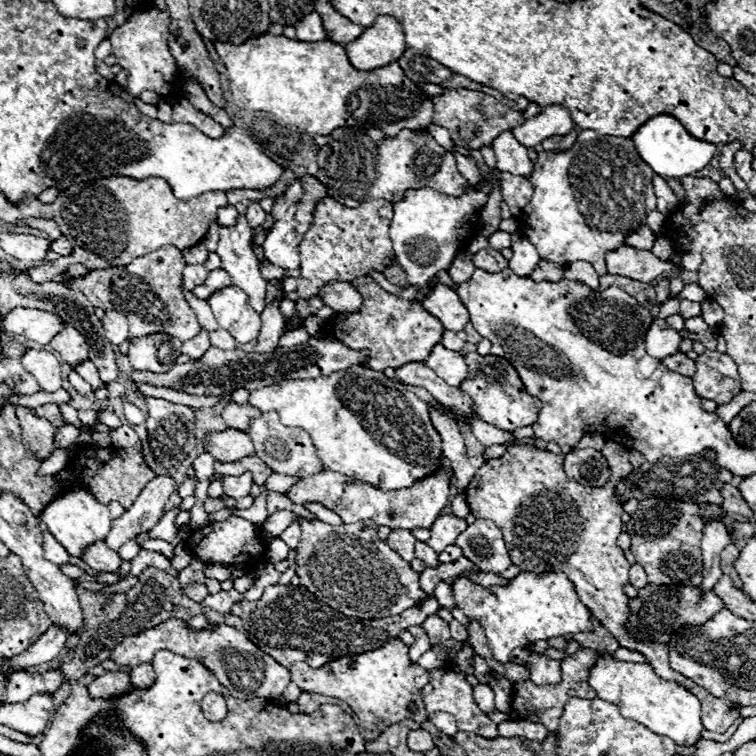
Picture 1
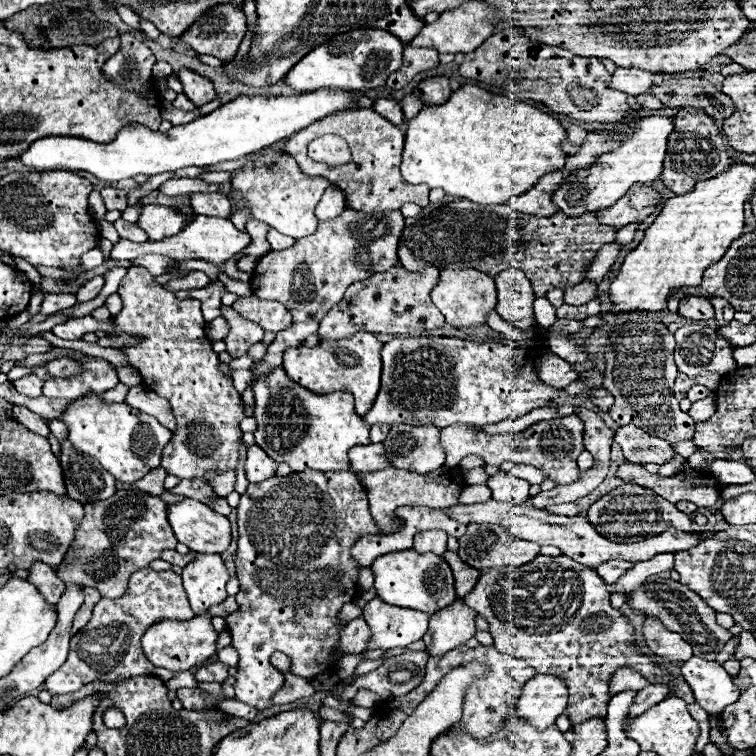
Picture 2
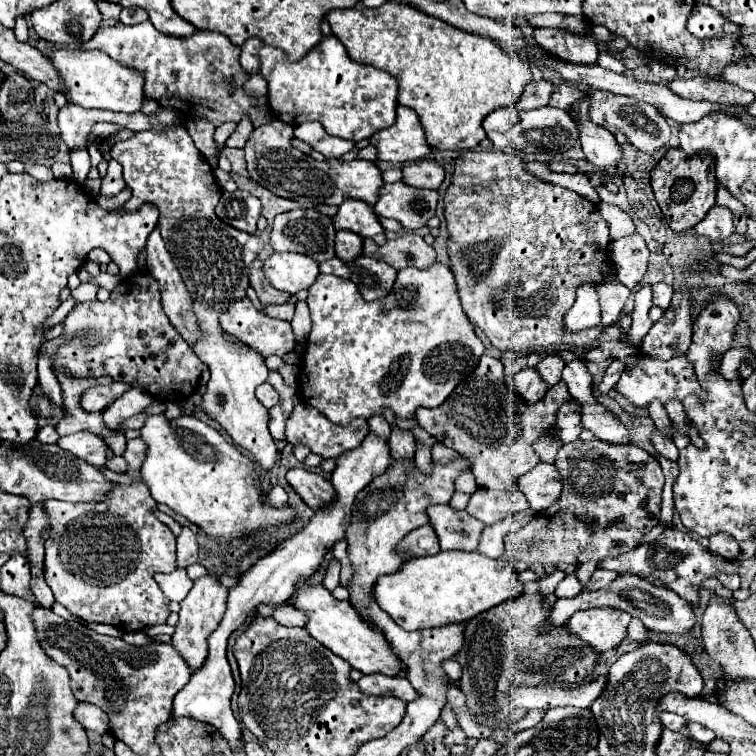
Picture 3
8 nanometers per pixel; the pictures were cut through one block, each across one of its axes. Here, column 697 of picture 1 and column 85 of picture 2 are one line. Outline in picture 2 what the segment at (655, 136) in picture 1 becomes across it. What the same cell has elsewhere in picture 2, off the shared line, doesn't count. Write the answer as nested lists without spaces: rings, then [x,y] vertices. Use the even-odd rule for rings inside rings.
[[[314,90],[300,96],[270,98],[240,96],[188,124],[172,126],[168,132],[154,132],[142,124],[132,124],[120,128],[116,138],[108,144],[82,140],[76,136],[46,136],[44,140],[36,140],[36,144],[32,144],[28,152],[22,152],[16,160],[24,166],[38,168],[40,172],[84,170],[94,174],[98,180],[118,182],[138,174],[154,176],[188,166],[212,166],[226,160],[238,160],[246,154],[254,154],[284,138],[290,138],[294,132],[314,124],[316,120],[350,108],[356,108],[356,98],[346,90]]]

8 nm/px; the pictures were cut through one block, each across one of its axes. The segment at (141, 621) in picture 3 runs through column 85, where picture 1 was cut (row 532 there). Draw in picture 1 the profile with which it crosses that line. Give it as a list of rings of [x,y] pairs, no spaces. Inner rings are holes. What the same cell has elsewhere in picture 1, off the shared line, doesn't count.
[[[611,440],[606,441],[601,453],[610,468],[610,482],[602,488],[588,488],[566,476],[562,468],[562,452],[552,454],[528,444],[512,446],[504,456],[486,460],[474,474],[470,486],[466,488],[470,512],[476,518],[490,518],[496,522],[496,526],[504,532],[510,560],[522,570],[564,572],[568,580],[572,580],[580,600],[592,610],[604,628],[612,632],[620,646],[638,650],[648,658],[648,664],[658,676],[672,680],[692,692],[702,702],[702,724],[706,730],[726,732],[740,716],[740,708],[736,708],[736,704],[710,696],[704,688],[674,672],[668,660],[668,644],[632,640],[626,634],[628,596],[624,594],[622,586],[628,582],[630,566],[624,558],[624,552],[616,546],[616,538],[622,526],[620,516],[624,510],[614,496],[614,484],[618,478],[632,472],[632,464],[628,462],[628,450]]]

